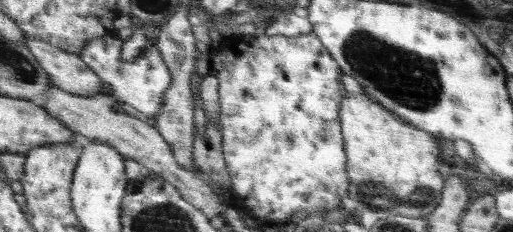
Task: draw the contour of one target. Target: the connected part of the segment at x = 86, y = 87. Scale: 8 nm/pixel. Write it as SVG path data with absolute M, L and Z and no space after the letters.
M24 37L23 40L56 87L77 95L104 94L98 74L94 74L94 70L88 68L77 54L66 52L39 38Z

